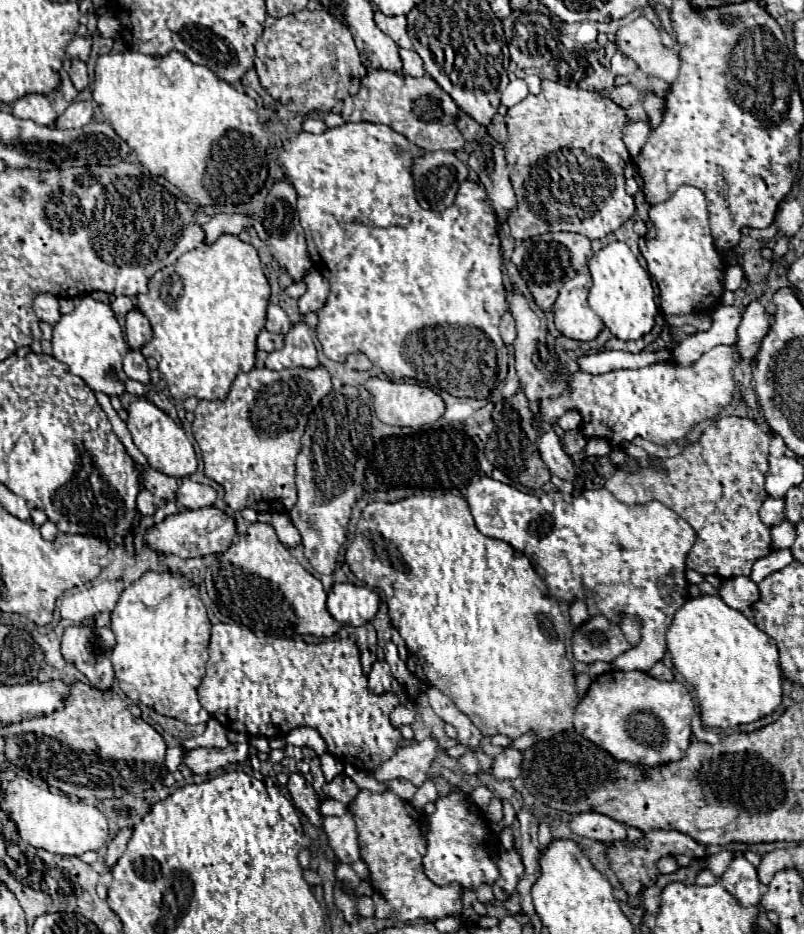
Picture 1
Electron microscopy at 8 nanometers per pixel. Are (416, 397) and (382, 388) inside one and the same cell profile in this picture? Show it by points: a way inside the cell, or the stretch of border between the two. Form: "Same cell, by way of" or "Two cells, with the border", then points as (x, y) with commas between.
Same cell, by way of (386, 389)

